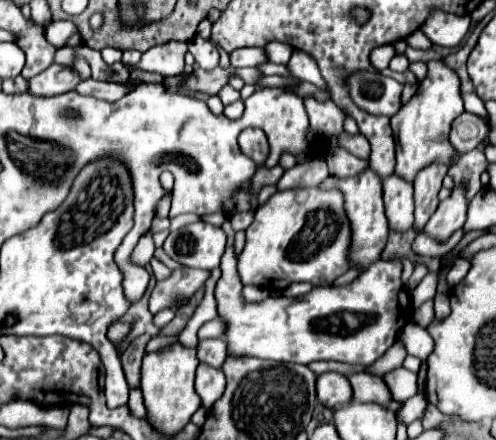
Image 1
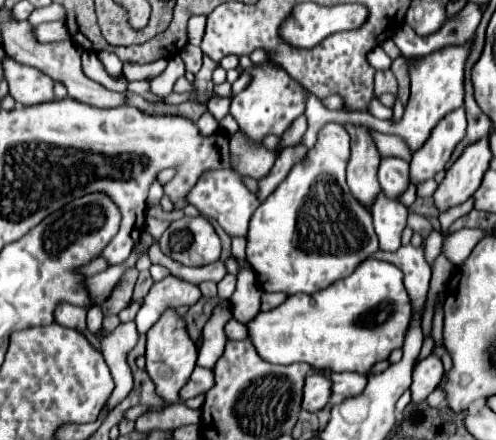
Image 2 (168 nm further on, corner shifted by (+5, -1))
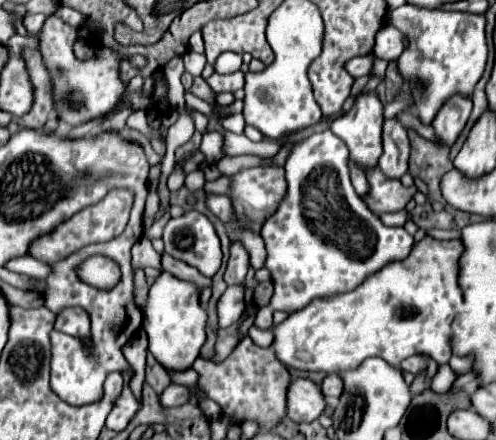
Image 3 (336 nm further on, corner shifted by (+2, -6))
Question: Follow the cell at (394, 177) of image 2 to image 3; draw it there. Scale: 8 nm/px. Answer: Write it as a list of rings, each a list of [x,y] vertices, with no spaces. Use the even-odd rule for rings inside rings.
[[[398,118],[384,120],[382,128],[382,156],[378,160],[380,170],[390,178],[400,178],[408,172],[408,156],[410,142],[406,128],[398,122]]]

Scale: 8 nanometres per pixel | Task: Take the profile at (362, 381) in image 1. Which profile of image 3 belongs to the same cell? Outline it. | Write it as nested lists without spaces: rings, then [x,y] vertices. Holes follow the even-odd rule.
[[[328,374],[324,380],[322,380],[322,394],[324,396],[340,396],[342,394],[342,380],[338,380],[338,376],[334,374]]]

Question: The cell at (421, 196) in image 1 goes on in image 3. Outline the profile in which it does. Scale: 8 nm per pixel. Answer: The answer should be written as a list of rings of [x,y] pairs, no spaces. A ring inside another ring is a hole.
[[[454,94],[436,112],[436,116],[432,120],[432,126],[436,130],[436,136],[446,146],[454,144],[454,140],[458,138],[458,134],[462,132],[466,120],[470,116],[470,110],[472,110],[472,100],[468,96]]]

